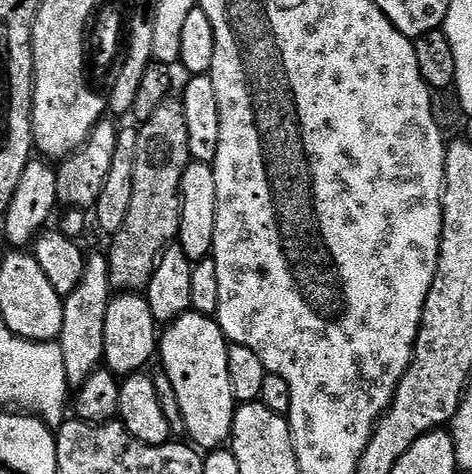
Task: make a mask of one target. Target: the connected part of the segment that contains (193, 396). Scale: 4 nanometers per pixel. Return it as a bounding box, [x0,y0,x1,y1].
[158,311,238,451]

